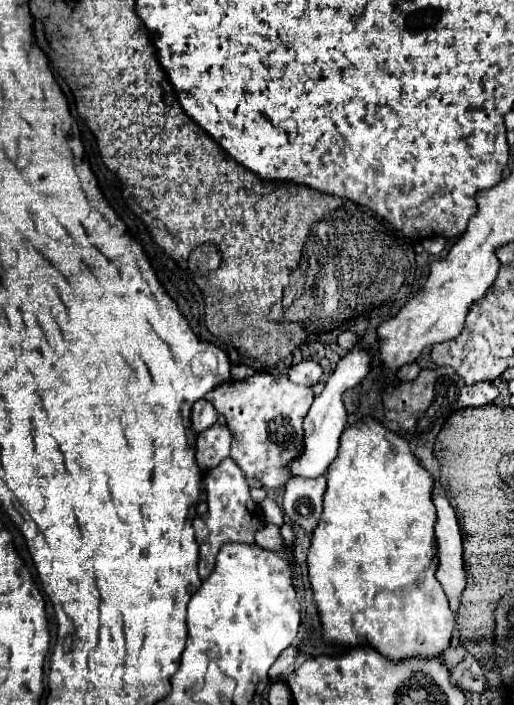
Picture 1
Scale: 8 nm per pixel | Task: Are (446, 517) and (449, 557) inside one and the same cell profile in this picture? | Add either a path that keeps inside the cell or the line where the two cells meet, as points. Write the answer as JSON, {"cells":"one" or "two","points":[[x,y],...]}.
{"cells":"one","points":[[451,537]]}

